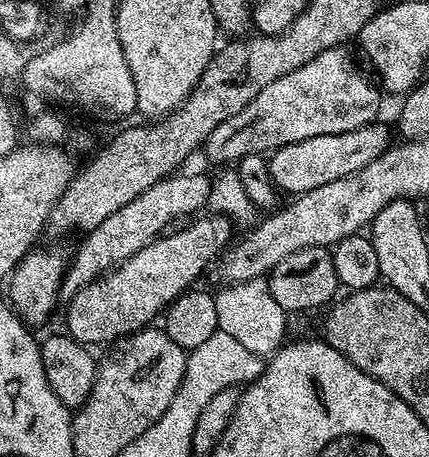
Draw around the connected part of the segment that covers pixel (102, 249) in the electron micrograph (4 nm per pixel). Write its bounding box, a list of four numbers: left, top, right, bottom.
[61,172,210,298]

